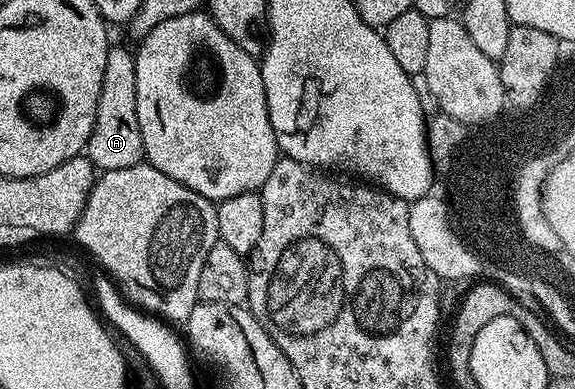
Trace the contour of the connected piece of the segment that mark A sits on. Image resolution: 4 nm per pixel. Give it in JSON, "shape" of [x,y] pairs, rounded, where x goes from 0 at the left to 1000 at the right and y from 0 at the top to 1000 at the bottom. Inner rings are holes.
{"shape":[[[195,113],[183,152],[183,193],[176,193],[176,244],[169,254],[169,296],[162,316],[162,337],[151,360],[148,401],[158,411],[167,437],[188,445],[210,440],[210,429],[231,429],[250,411],[245,326],[238,316],[238,183],[235,180],[235,139],[224,123]]]}

